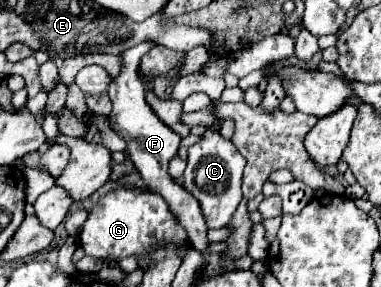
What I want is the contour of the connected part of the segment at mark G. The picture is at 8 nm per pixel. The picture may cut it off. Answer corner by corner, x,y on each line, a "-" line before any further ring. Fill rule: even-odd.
116,188
102,196
94,210
90,212
88,220
82,226
80,232
80,244
88,256
100,258
100,260
122,260
130,254
138,256
138,266
146,270
146,262
140,260
142,252
148,252
150,246
162,244
162,242
182,242
186,240
184,228
176,222
176,218
170,214
166,202
162,202
162,196
140,190
140,188
-
168,228
168,238
166,230

